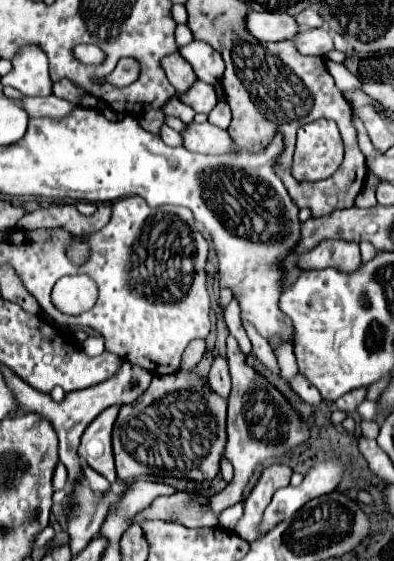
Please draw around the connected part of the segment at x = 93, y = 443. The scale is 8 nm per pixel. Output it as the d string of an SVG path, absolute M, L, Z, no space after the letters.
M111 406L103 410L87 428L79 444L79 456L99 474L103 474L109 482L115 482L115 464L113 464L113 450L111 450L111 430L113 422L119 414L121 406Z

